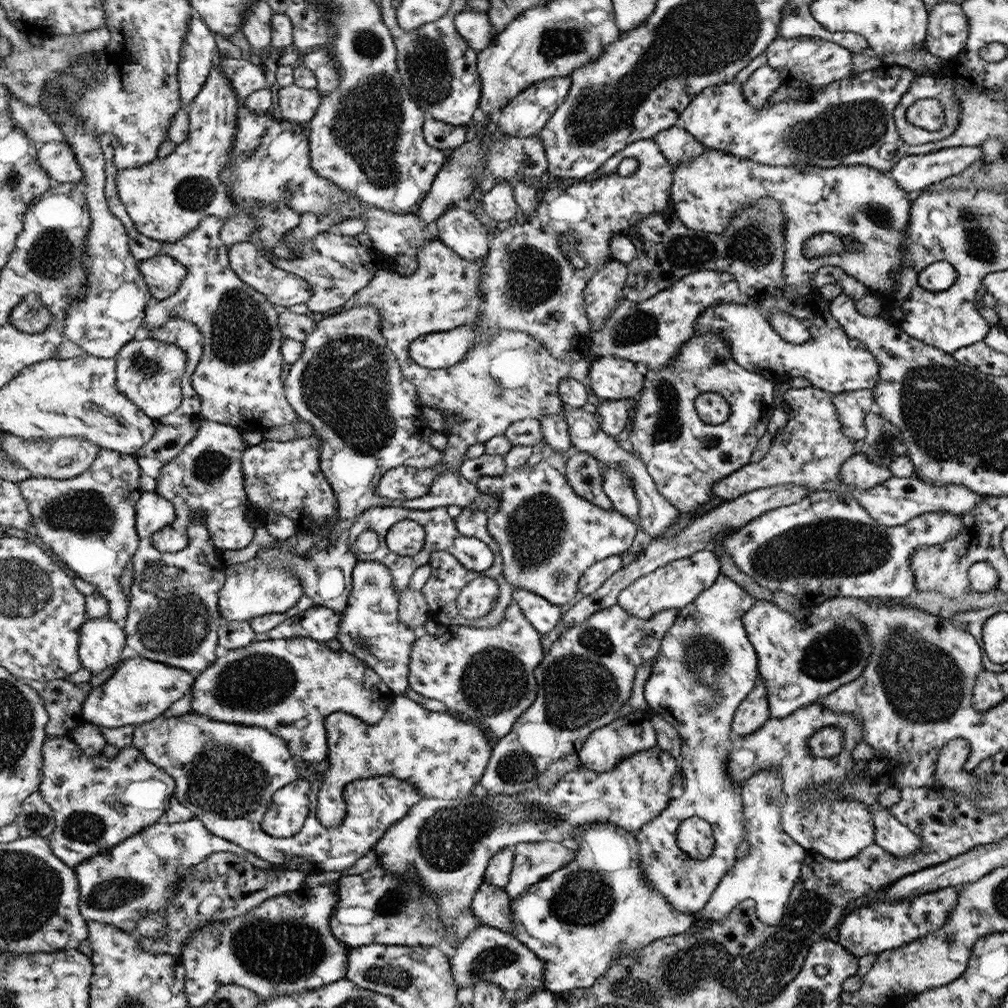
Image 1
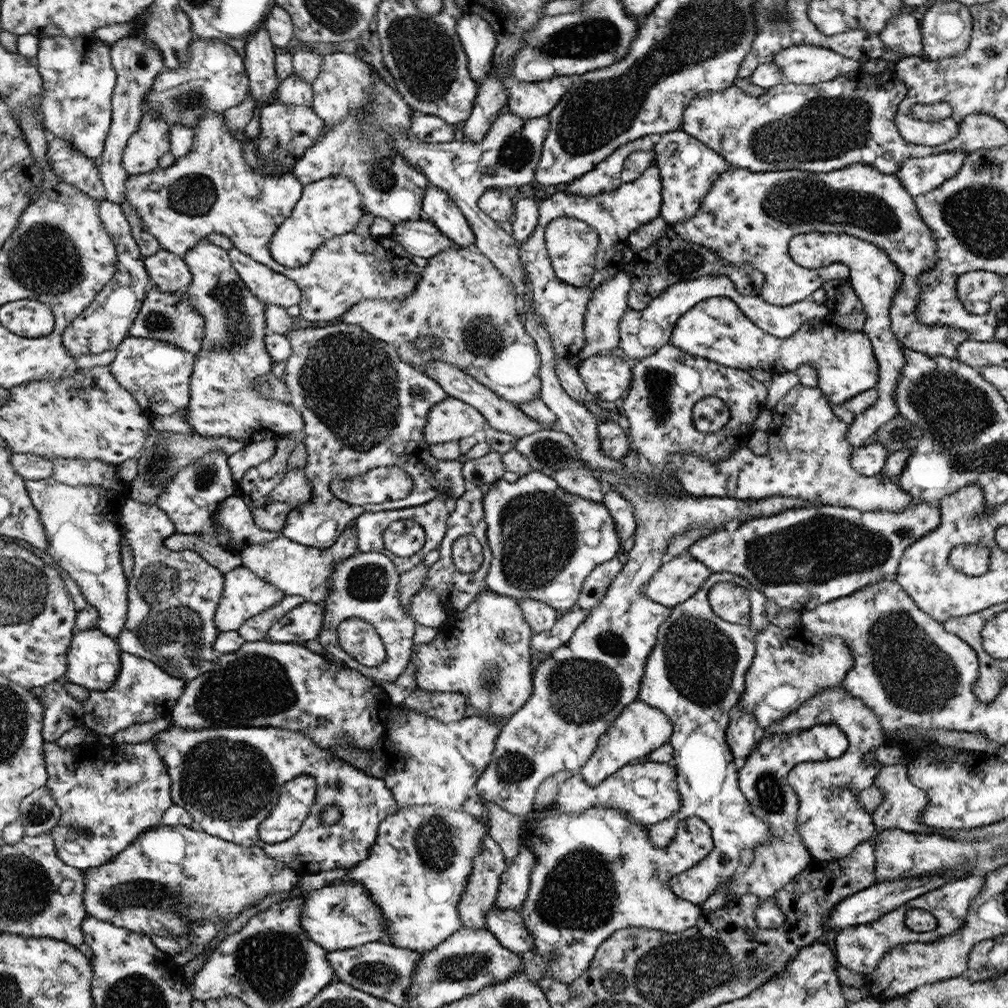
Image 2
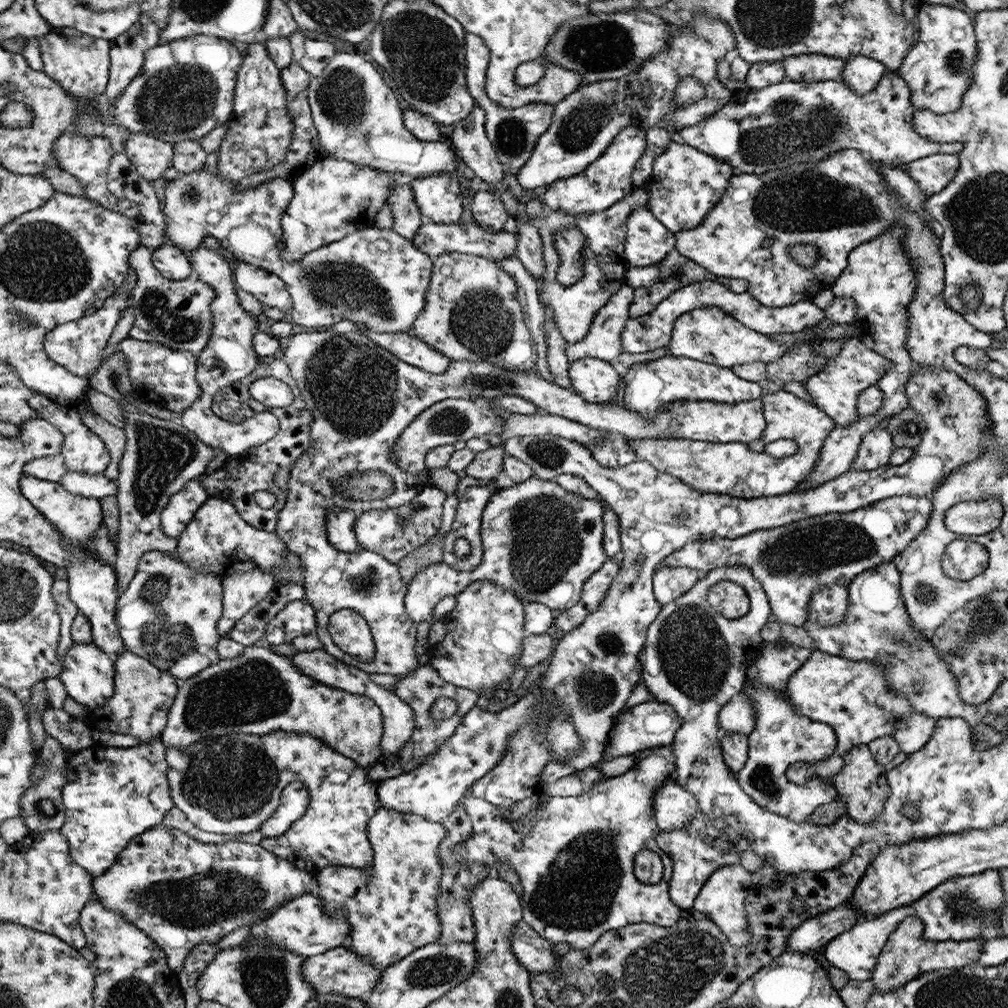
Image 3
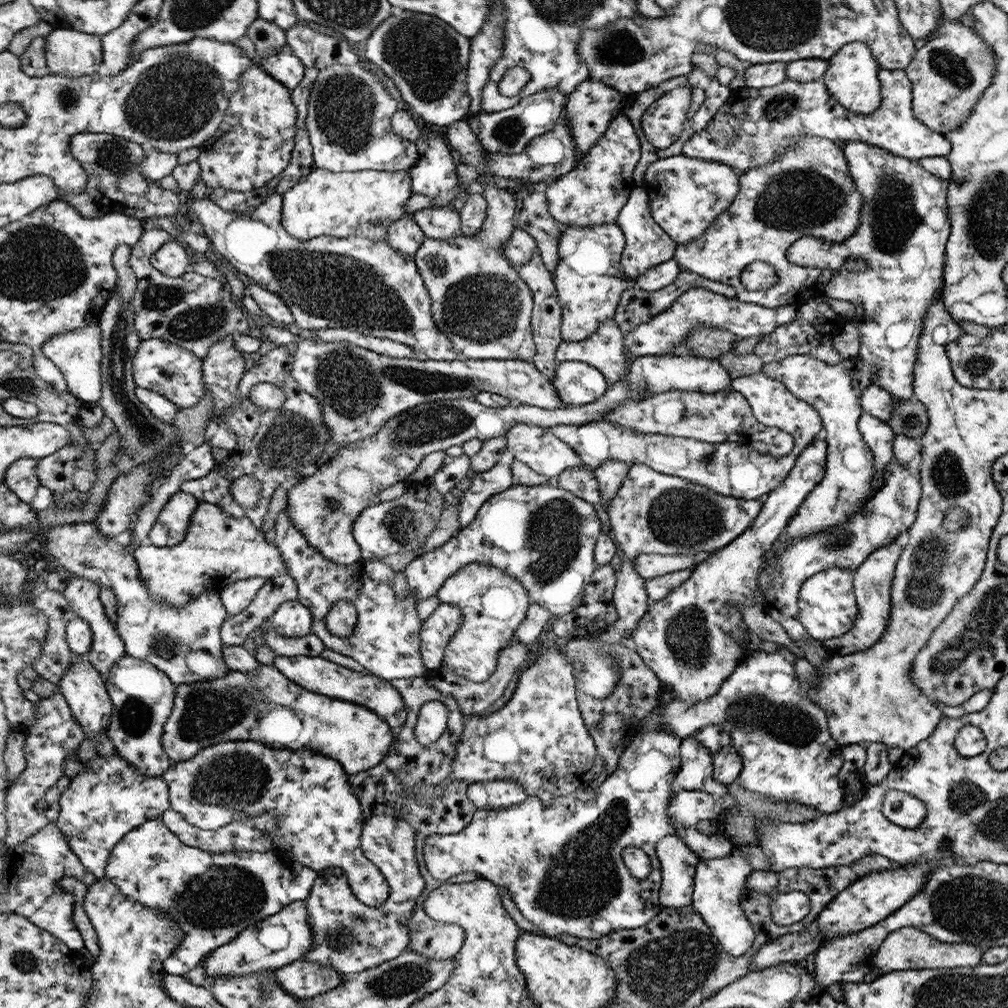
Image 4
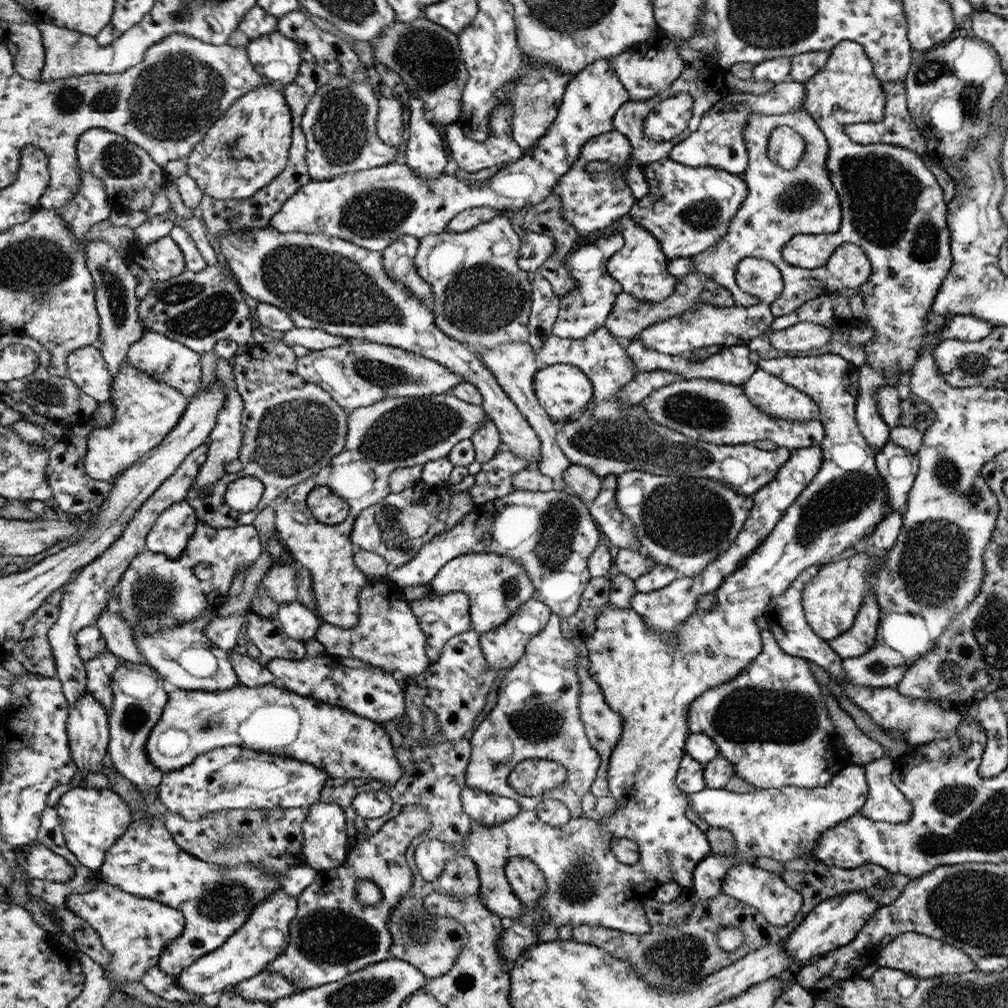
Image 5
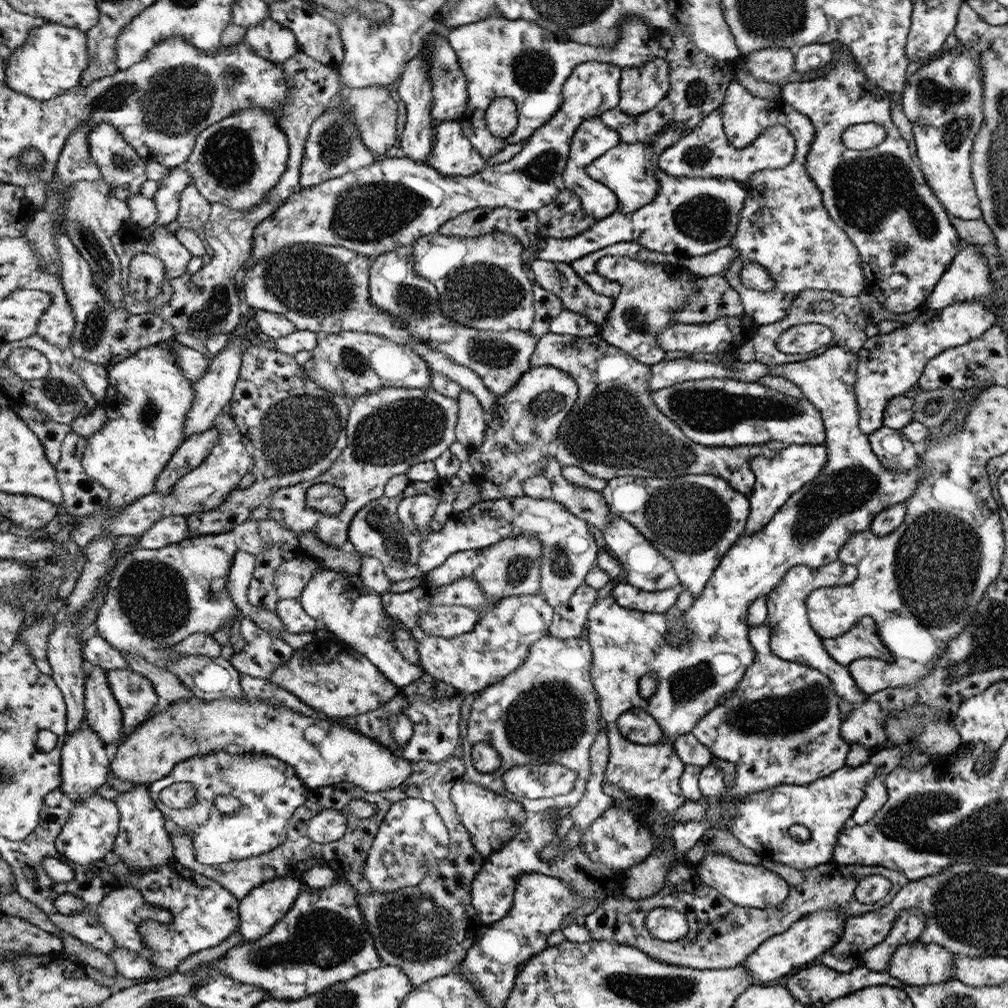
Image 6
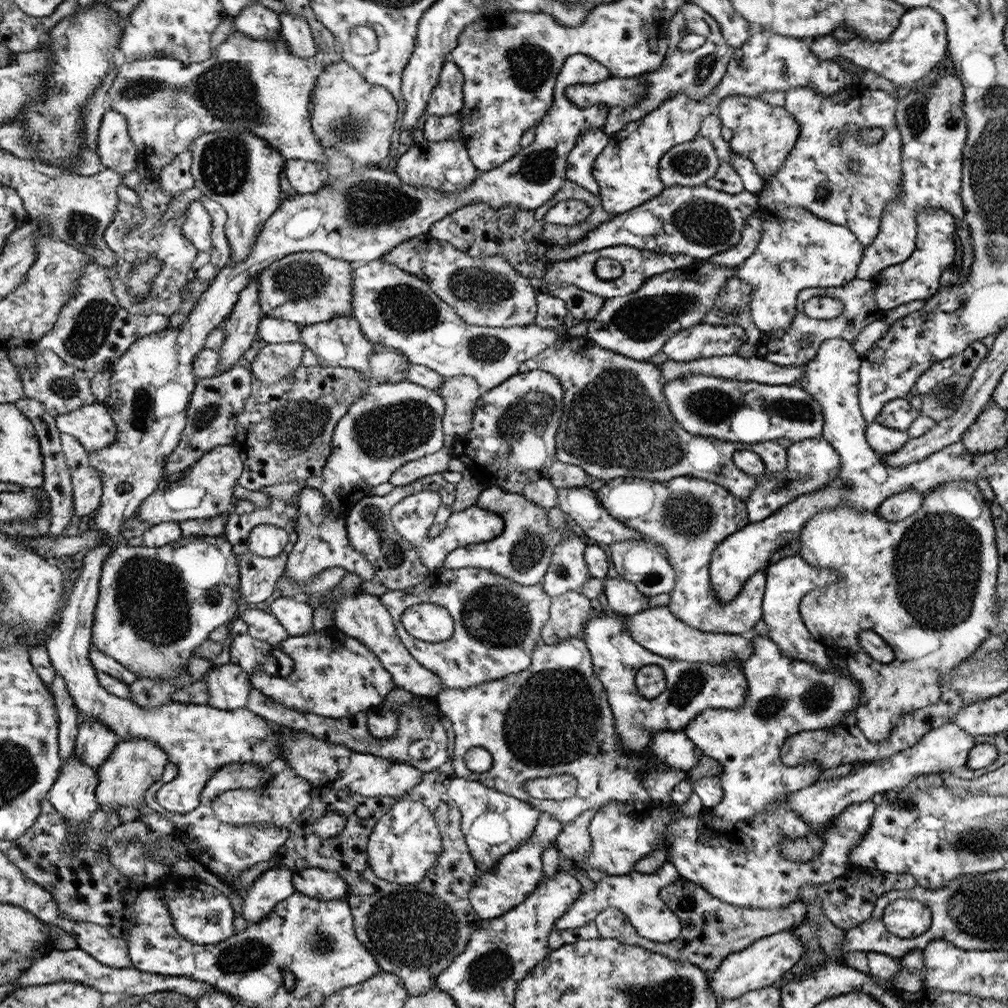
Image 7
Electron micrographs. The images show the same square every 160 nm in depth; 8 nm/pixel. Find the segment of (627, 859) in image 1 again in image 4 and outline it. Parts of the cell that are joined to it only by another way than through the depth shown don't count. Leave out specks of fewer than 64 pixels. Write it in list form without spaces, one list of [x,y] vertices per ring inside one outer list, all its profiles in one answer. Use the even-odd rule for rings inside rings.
[[[652,729],[648,731],[639,731],[630,741],[626,750],[622,752],[616,770],[598,787],[598,793],[594,793],[594,801],[583,802],[576,800],[574,796],[556,797],[556,800],[546,806],[537,796],[528,797],[524,802],[511,806],[509,809],[490,810],[489,808],[478,808],[473,814],[470,824],[458,833],[447,835],[429,835],[425,838],[422,846],[422,862],[428,869],[428,872],[436,879],[445,881],[451,876],[466,872],[468,870],[477,872],[481,878],[489,879],[496,883],[498,887],[507,888],[510,892],[516,908],[520,910],[522,916],[537,926],[548,937],[558,938],[562,934],[571,934],[579,938],[596,940],[599,936],[606,933],[612,933],[622,929],[638,930],[639,927],[648,925],[656,917],[657,911],[661,906],[660,892],[662,885],[662,870],[660,869],[657,857],[657,844],[665,836],[681,838],[690,850],[701,855],[701,860],[721,859],[728,856],[732,851],[734,844],[722,835],[704,835],[696,827],[677,827],[668,814],[669,802],[673,800],[673,781],[676,780],[677,773],[681,770],[681,738],[672,734],[668,729]],[[626,847],[636,847],[642,849],[649,857],[651,862],[651,871],[647,879],[639,879],[625,865],[624,855],[622,854]]]

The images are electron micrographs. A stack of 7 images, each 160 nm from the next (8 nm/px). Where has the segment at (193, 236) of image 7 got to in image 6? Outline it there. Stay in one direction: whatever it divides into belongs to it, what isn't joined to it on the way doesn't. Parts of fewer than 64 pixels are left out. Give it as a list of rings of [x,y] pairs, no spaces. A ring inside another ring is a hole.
[[[193,184],[180,195],[177,220],[186,230],[199,231],[204,228],[212,212],[212,204]]]

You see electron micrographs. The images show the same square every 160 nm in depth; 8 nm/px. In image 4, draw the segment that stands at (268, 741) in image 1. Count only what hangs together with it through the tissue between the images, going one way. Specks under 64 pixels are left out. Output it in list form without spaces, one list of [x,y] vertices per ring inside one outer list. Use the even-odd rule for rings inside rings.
[[[253,740],[221,742],[204,748],[189,761],[173,762],[161,776],[169,783],[171,809],[179,812],[186,822],[201,829],[216,830],[230,821],[253,817],[258,813],[276,815],[278,830],[271,839],[281,849],[288,850],[289,862],[298,861],[315,871],[337,868],[350,874],[353,893],[366,906],[382,906],[389,897],[389,883],[378,867],[364,855],[361,830],[364,828],[364,807],[349,782],[350,774],[336,759],[310,750],[274,750],[265,743]]]

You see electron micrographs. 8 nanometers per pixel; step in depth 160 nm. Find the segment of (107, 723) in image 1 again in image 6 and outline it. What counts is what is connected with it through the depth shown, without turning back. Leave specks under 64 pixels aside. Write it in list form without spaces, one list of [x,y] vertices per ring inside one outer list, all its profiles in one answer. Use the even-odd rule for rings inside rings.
[[[132,669],[109,672],[110,686],[113,687],[114,698],[121,705],[124,715],[123,736],[112,744],[111,753],[116,753],[120,742],[133,734],[142,724],[152,717],[155,706],[161,702],[150,678]],[[136,784],[131,791],[120,793],[116,797],[120,811],[120,834],[115,842],[115,854],[125,859],[133,870],[153,870],[158,865],[167,864],[174,859],[174,847],[171,835],[164,829],[165,817],[152,799],[152,784]]]

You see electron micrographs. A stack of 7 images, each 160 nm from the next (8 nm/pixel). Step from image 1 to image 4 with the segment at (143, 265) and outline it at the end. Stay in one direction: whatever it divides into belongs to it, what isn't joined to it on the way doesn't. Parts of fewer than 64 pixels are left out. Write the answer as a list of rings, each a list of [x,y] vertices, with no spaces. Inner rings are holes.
[[[169,240],[153,248],[149,259],[153,263],[154,269],[174,278],[192,270],[191,261],[188,260],[188,252],[178,241]]]

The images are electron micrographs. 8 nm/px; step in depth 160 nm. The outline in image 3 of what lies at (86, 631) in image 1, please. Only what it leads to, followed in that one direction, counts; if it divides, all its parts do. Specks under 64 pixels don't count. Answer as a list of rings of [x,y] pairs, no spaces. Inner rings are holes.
[[[76,643],[74,648],[65,656],[65,672],[61,679],[66,684],[69,696],[88,708],[92,717],[95,716],[98,708],[106,706],[107,702],[114,698],[116,665],[113,659],[105,650],[102,650],[97,643]]]

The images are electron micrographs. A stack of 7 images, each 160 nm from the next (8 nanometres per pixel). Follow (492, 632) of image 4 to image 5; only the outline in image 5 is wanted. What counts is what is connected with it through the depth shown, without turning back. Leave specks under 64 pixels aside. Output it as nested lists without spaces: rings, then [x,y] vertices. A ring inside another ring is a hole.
[[[490,552],[470,553],[454,558],[438,572],[430,588],[438,594],[466,593],[470,597],[470,631],[482,636],[485,632],[498,628],[514,616],[514,612],[530,601],[534,594],[534,583],[518,561],[512,557],[490,554]]]

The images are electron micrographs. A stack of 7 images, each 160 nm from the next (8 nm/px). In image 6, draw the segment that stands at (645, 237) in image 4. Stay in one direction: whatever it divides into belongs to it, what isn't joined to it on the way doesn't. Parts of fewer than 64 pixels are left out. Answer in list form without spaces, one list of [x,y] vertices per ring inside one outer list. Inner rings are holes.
[[[647,253],[641,255],[640,258],[628,258],[627,256],[602,257],[597,263],[597,271],[611,282],[621,283],[621,293],[614,297],[613,309],[608,313],[609,317],[606,317],[603,325],[599,326],[598,334],[606,342],[633,355],[642,364],[652,366],[657,362],[664,361],[662,348],[658,346],[658,337],[661,336],[661,332],[676,323],[674,320],[675,313],[687,303],[687,298],[697,293],[696,277],[689,277],[688,272],[679,264],[651,262]]]

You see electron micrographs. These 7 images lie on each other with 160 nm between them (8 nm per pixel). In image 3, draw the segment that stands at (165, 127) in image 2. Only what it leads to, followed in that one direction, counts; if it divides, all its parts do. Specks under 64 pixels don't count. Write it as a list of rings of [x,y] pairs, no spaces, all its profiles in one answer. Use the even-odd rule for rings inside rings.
[[[130,134],[125,144],[125,154],[137,167],[137,171],[149,181],[164,176],[172,168],[172,145],[156,135]]]

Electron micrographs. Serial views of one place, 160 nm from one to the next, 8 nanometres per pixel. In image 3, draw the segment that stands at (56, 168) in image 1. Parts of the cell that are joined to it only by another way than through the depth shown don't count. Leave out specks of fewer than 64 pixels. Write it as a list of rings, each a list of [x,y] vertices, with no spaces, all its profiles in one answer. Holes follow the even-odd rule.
[[[76,131],[67,132],[56,142],[55,155],[61,162],[60,166],[71,172],[84,185],[88,198],[101,202],[110,210],[118,211],[131,219],[139,213],[141,206],[138,203],[119,199],[110,190],[109,178],[114,158],[114,145],[108,138],[104,138],[104,135],[98,138],[86,138]]]

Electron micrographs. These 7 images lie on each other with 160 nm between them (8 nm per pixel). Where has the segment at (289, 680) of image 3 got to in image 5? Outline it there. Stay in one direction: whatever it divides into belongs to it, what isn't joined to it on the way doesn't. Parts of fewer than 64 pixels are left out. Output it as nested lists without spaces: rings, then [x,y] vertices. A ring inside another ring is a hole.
[[[238,684],[230,690],[176,689],[168,695],[168,706],[146,744],[153,765],[164,772],[188,766],[198,757],[217,748],[245,745],[248,749],[313,763],[328,771],[330,778],[375,778],[385,784],[394,784],[405,773],[404,767],[397,760],[392,738],[381,723],[362,718],[339,706],[330,706],[316,698],[296,694],[283,686],[265,684],[248,688]]]

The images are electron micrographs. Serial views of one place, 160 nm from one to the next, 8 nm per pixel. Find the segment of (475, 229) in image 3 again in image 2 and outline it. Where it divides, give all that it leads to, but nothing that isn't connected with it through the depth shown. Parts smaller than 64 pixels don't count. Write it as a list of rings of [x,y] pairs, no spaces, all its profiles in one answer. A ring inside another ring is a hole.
[[[424,216],[394,225],[390,237],[396,239],[410,254],[425,259],[436,257],[443,250],[460,248],[459,244],[450,240],[435,223]]]

